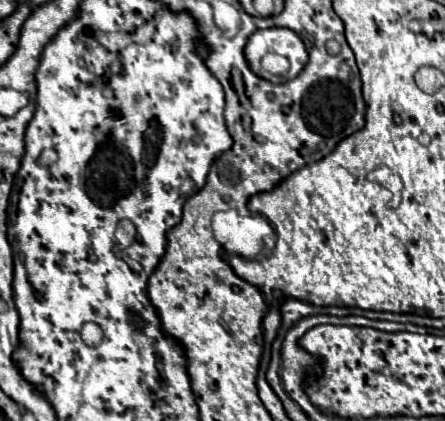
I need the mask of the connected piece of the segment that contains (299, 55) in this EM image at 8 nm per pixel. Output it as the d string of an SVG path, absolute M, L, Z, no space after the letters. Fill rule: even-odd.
M268 28L268 30L256 30L246 48L244 48L244 54L246 54L246 60L252 68L254 74L258 74L260 78L266 78L270 82L286 82L286 80L292 80L296 78L302 68L306 66L308 62L308 50L306 50L306 44L302 42L302 38L290 30L290 28ZM268 52L274 52L274 54L282 54L290 60L290 70L284 74L284 76L274 76L270 72L266 72L260 64L262 56L268 54Z

